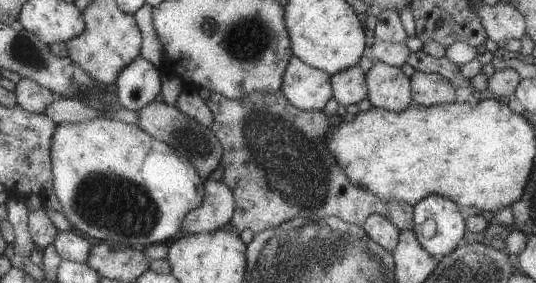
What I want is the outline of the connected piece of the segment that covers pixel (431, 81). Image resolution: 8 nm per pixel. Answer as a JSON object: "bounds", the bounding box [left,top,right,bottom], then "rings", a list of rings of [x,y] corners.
{"bounds":[409,71,455,107],"rings":[[[415,71],[409,78],[412,102],[424,107],[455,102],[455,87],[437,73]]]}

